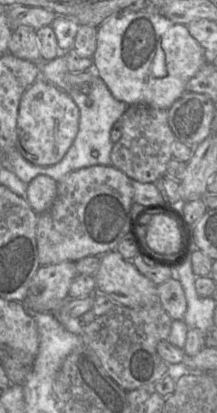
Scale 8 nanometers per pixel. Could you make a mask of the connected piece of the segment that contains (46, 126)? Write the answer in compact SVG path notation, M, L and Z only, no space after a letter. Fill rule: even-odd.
M39 78L24 92L19 103L16 149L30 163L51 166L66 154L79 130L79 108L64 90Z

